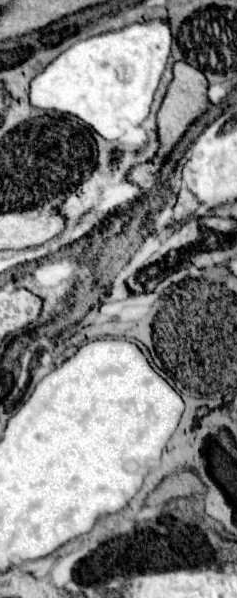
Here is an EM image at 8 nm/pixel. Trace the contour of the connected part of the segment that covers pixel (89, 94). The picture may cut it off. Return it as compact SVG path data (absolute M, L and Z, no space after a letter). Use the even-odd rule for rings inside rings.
M150 20L118 32L92 36L62 52L32 80L30 102L36 108L74 114L102 138L118 140L148 116L168 56L170 26L164 20Z

